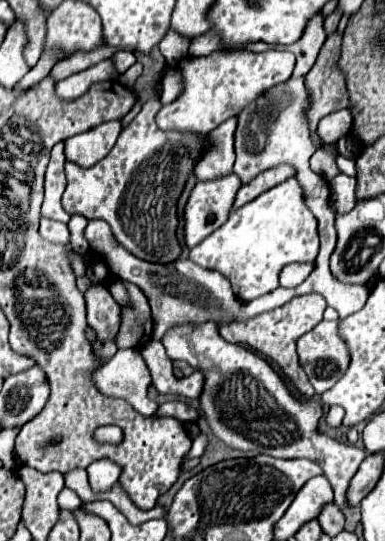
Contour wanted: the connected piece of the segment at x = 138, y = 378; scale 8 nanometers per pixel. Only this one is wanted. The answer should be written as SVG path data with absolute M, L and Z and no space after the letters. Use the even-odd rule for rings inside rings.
M119 349L113 359L95 373L95 383L103 395L129 401L141 415L149 417L159 409L159 405L147 397L151 375L139 349ZM125 387L129 387L127 393L123 393Z

